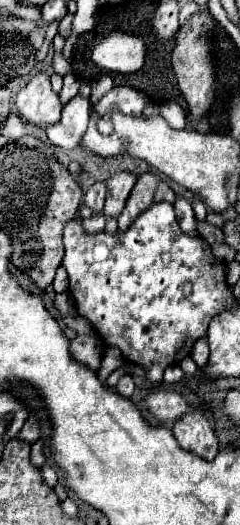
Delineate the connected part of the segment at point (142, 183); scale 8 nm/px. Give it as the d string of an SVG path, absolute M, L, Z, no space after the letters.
M142 173L126 201L124 211L118 217L118 229L128 229L128 225L140 215L140 211L148 209L150 203L168 201L172 203L176 199L174 191L168 187L164 179L160 179L156 173Z

